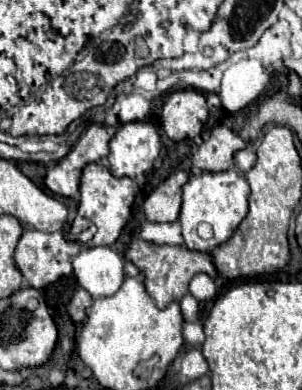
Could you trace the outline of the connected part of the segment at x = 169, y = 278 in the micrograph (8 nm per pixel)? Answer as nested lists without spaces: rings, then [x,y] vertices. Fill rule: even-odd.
[[[131,239],[125,257],[131,263],[135,263],[135,267],[139,271],[143,271],[145,288],[149,295],[155,299],[155,305],[161,309],[165,309],[173,301],[181,301],[181,297],[187,293],[187,287],[189,287],[189,281],[193,279],[193,275],[207,273],[211,279],[217,279],[217,269],[213,267],[211,255],[189,251],[185,245],[153,247],[141,239]]]

